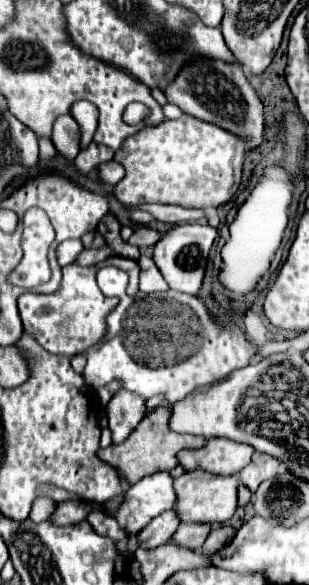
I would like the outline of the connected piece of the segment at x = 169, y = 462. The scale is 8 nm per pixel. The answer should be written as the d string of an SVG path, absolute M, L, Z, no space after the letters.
M156 406L154 412L142 418L138 428L128 436L128 442L122 442L120 446L108 446L104 450L98 450L98 456L112 464L130 484L160 472L160 470L172 470L178 466L176 454L184 448L198 448L198 438L192 434L178 434L170 428L170 408L168 406Z

